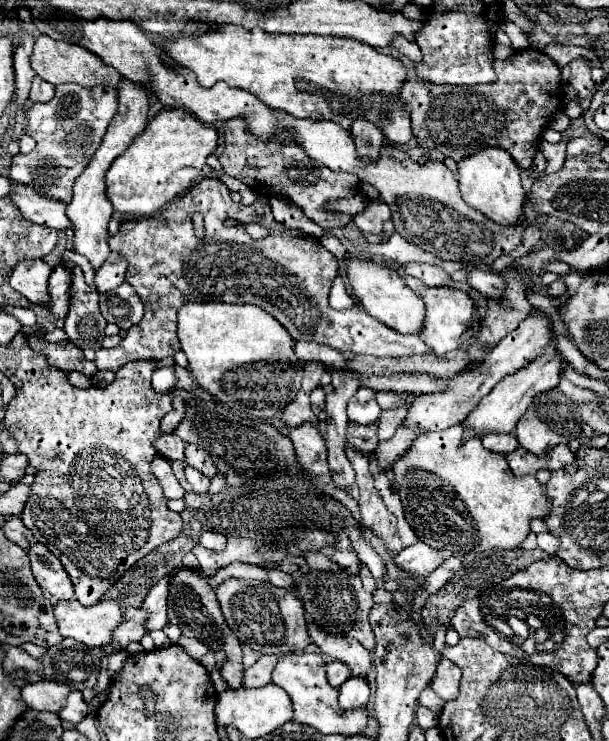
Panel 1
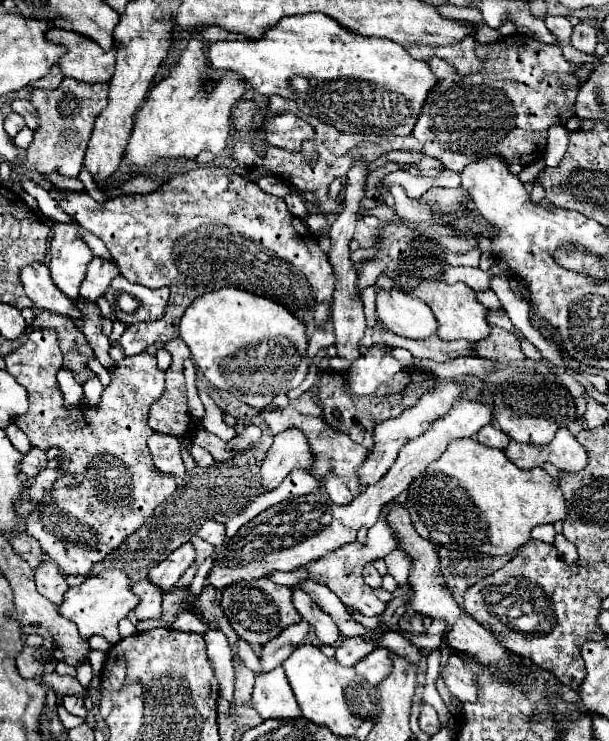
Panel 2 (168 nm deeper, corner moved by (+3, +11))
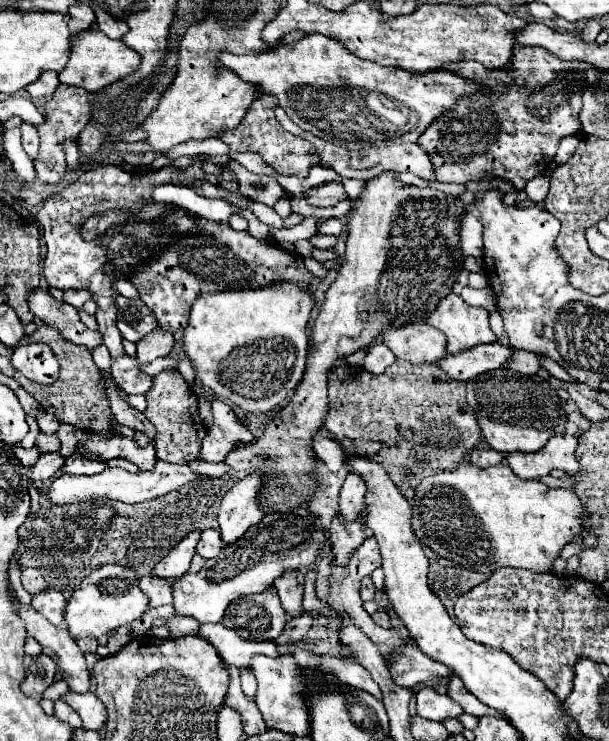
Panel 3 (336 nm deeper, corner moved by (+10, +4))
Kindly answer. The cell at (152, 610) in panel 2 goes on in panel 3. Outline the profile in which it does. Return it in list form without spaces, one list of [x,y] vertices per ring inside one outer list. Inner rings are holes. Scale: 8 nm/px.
[[[153,574],[143,576],[139,580],[141,590],[149,596],[149,606],[161,606],[161,604],[171,604],[171,582],[169,580],[161,580]]]

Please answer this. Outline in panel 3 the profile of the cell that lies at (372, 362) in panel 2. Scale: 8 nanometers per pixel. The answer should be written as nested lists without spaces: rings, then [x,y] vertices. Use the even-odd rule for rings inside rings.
[[[377,342],[375,346],[369,348],[363,368],[369,370],[369,372],[373,372],[373,374],[383,374],[395,360],[397,360],[395,354],[383,342]]]

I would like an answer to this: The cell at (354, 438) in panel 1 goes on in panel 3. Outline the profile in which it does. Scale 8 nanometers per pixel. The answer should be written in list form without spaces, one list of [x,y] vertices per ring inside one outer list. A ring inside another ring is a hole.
[[[397,360],[381,376],[369,376],[361,366],[341,364],[329,376],[329,416],[325,428],[343,446],[347,454],[361,454],[381,466],[413,468],[417,456],[431,464],[433,470],[453,470],[481,442],[483,434],[475,420],[473,408],[465,400],[465,382],[453,380],[439,366],[411,366]]]

